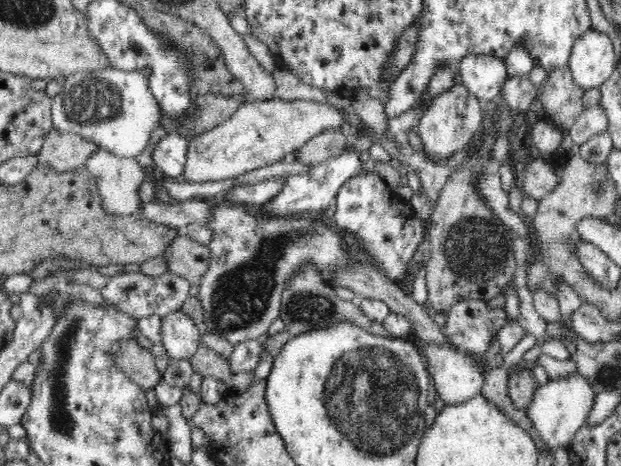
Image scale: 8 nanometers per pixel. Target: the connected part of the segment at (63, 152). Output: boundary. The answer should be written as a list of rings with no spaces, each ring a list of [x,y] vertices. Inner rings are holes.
[[[50,128],[41,136],[41,145],[36,157],[57,171],[73,171],[84,167],[88,157],[94,155],[99,145],[72,131]]]

